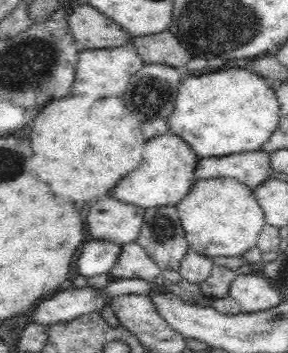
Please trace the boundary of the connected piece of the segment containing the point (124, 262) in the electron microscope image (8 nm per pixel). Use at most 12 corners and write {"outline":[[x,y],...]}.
{"outline":[[135,241],[122,246],[114,279],[160,277],[159,266]]}

